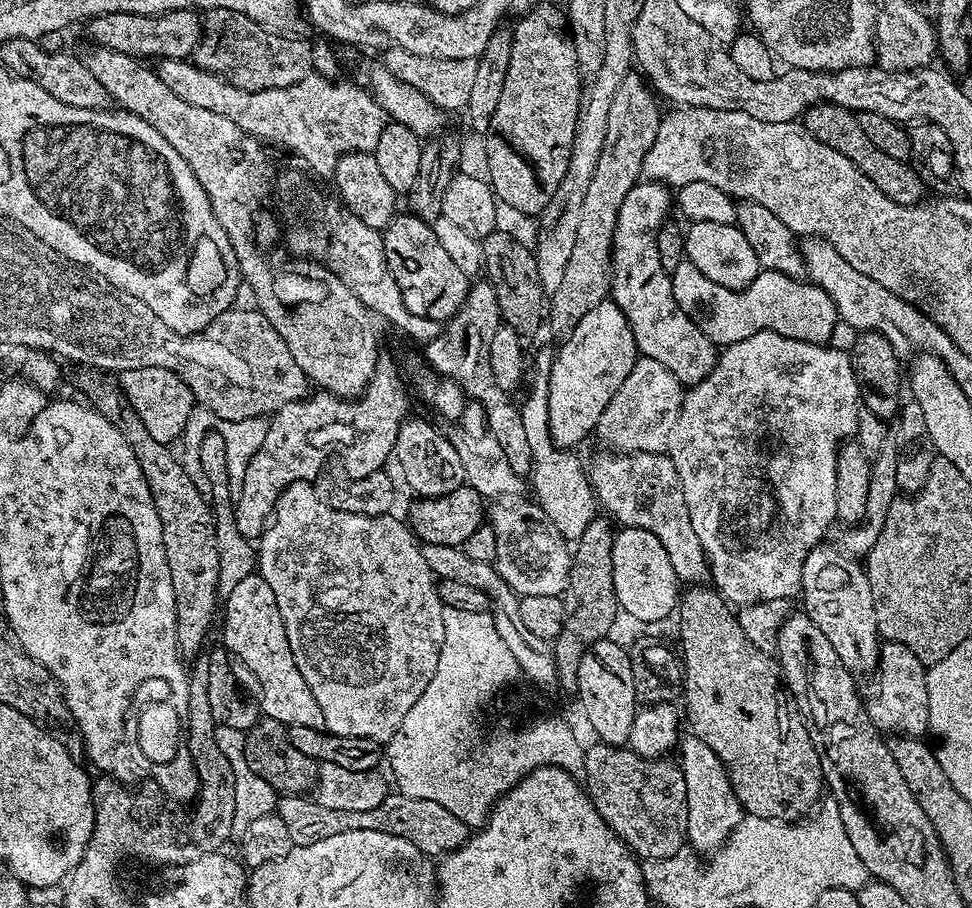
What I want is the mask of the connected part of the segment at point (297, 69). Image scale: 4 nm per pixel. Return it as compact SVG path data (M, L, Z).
M214 8L203 17L194 63L242 90L257 92L294 86L294 82L302 82L312 72L312 44L300 39L304 38L267 32L241 12Z

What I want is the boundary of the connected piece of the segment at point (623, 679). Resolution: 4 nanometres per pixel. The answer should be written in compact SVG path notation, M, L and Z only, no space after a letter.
M612 638L594 642L592 651L584 655L582 662L578 662L576 692L578 697L580 696L578 704L585 708L591 724L598 732L599 743L627 745L630 726L634 726L634 718L638 711L629 653L624 648L620 649Z

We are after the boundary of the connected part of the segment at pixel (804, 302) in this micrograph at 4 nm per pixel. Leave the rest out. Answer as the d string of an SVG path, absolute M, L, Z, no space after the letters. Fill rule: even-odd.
M692 268L686 272L683 273L684 285L676 288L676 298L681 302L696 300L695 315L704 316L704 333L717 346L742 342L742 338L750 338L750 334L771 331L786 338L827 345L836 332L838 317L834 302L826 290L814 283L781 272L762 270L748 288L735 292L726 286L718 286L718 282L710 282L702 270Z

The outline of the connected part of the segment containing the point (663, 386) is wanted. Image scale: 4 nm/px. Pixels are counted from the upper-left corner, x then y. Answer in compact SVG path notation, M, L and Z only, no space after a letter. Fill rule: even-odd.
M654 358L637 359L634 370L626 378L626 382L610 398L610 406L602 410L602 418L598 418L595 435L605 444L605 449L616 454L633 452L667 453L670 434L680 417L684 405L685 385L680 383L662 362L654 362Z

